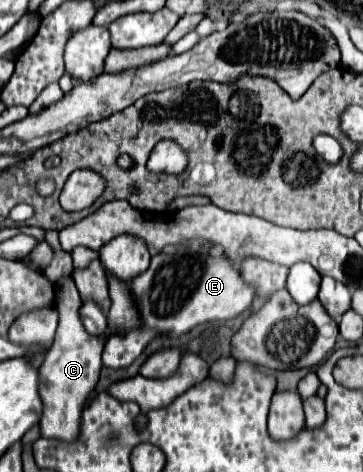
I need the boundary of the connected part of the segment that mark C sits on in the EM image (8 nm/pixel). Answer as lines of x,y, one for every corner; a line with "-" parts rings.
70,309
68,317
58,319
58,329
56,329
56,335
54,335
54,343
50,345
50,349
44,357
44,363
40,367
40,397
44,401
44,417
40,421
40,437
58,439
58,441
66,441
66,443
74,443
80,437
82,411
84,411
86,399
90,397
90,393
94,391
94,387
98,383
100,353
102,353
102,347
104,347
104,339
92,337
92,335
86,333
78,311
80,309

